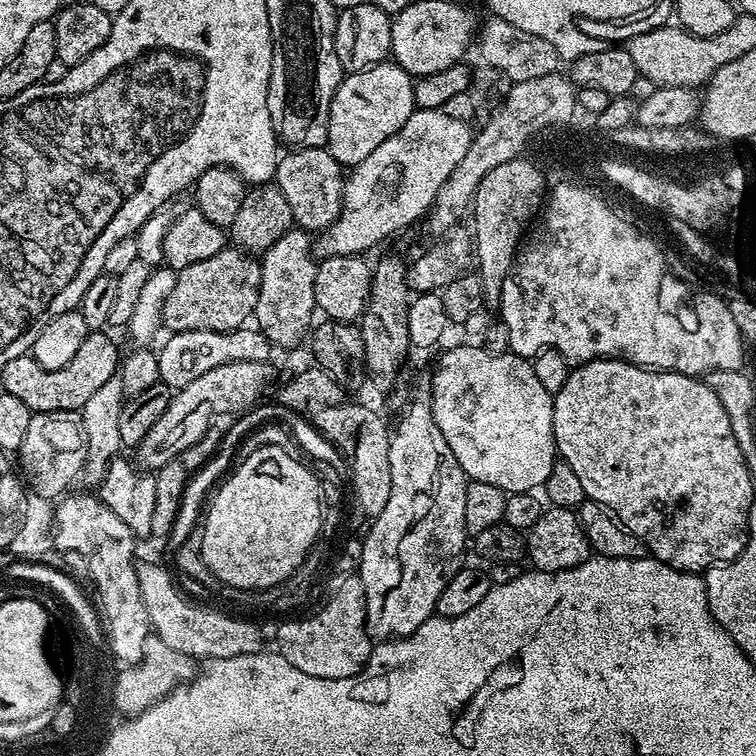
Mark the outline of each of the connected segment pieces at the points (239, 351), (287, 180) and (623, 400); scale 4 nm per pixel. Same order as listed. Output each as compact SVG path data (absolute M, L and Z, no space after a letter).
M252 326L235 328L233 332L211 332L210 330L190 330L189 332L173 332L167 337L164 349L158 352L158 370L160 383L177 390L190 385L194 378L201 377L214 367L230 362L258 362L269 359L270 345L263 333Z
M327 147L298 148L285 153L285 156L283 153L276 161L274 183L282 190L287 204L290 205L295 227L319 234L332 225L340 213L346 179L342 165L328 153Z
M607 358L603 360L587 360L584 364L575 365L569 371L568 377L566 378L566 386L562 386L562 390L554 393L552 398L552 425L554 426L554 438L556 439L556 451L559 459L563 463L568 464L570 470L574 470L574 474L578 474L578 479L582 482L582 490L584 491L585 497L609 508L612 511L612 515L644 543L645 549L655 559L660 560L664 564L669 564L671 568L677 568L680 572L699 573L701 570L723 565L725 562L734 560L740 555L740 551L744 549L744 544L748 540L748 515L750 514L750 506L754 503L754 496L752 496L754 486L750 482L750 470L742 458L742 450L738 446L738 438L734 438L734 430L730 426L730 418L726 414L726 410L722 406L718 394L714 394L714 390L710 390L710 386L703 379L688 376L684 372L669 372L655 368L642 368L638 364L631 364L628 360L610 360Z

